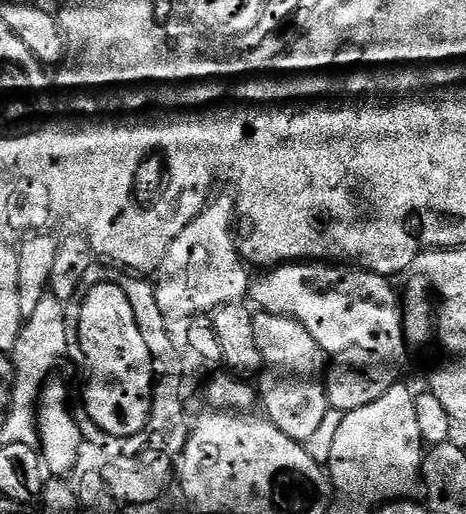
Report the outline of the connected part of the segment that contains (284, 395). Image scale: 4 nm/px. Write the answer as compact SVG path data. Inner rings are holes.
M258 311L253 321L261 362L265 367L259 376L260 407L265 407L262 408L264 415L279 430L283 430L287 438L306 442L330 410L329 394L323 383L327 372L327 357L317 337L289 316Z

